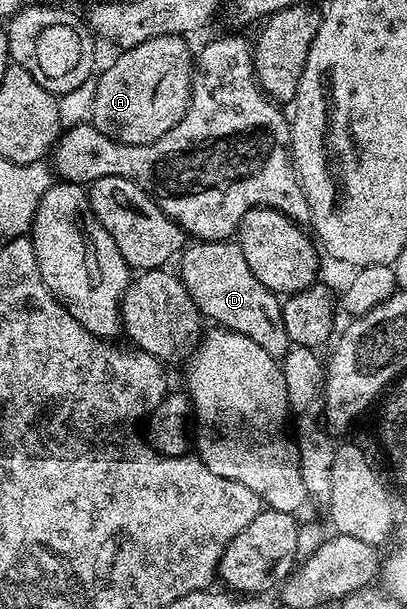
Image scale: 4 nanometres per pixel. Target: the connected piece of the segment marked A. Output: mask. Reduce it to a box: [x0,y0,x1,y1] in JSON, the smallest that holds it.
[92,36,195,146]

